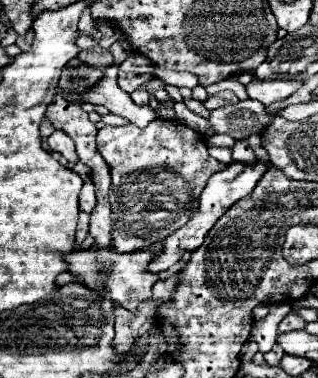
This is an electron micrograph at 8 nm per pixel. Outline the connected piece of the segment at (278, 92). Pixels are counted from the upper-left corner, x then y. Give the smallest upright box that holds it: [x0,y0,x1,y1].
[247,81,299,105]

